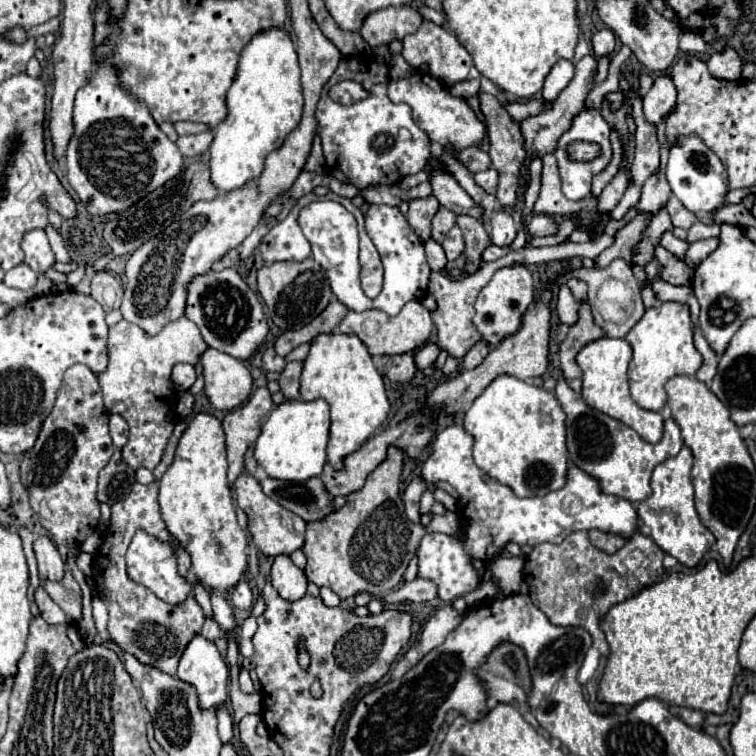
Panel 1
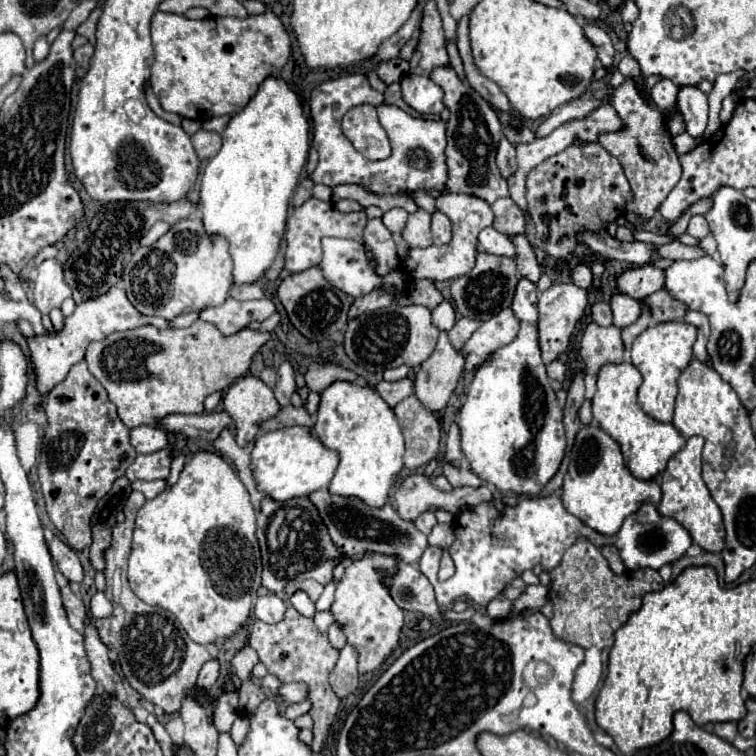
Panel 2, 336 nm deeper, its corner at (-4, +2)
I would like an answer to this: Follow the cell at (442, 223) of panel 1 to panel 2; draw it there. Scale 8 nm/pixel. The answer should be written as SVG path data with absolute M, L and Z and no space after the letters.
M436 211L432 215L432 241L434 245L446 245L452 239L452 229L450 229L450 219Z

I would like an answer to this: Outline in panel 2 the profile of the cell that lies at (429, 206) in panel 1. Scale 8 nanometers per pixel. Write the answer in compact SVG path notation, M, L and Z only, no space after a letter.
M418 209L408 215L408 223L402 231L402 239L408 243L410 249L418 247L430 247L432 235L430 235L430 213L424 209Z

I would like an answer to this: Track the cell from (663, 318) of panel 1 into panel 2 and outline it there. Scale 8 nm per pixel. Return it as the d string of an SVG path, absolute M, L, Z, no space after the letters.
M676 321L676 323L658 323L640 333L632 343L632 365L642 373L642 385L638 389L638 403L656 421L672 421L674 399L678 395L676 381L680 373L692 359L692 345L696 341L696 327Z

